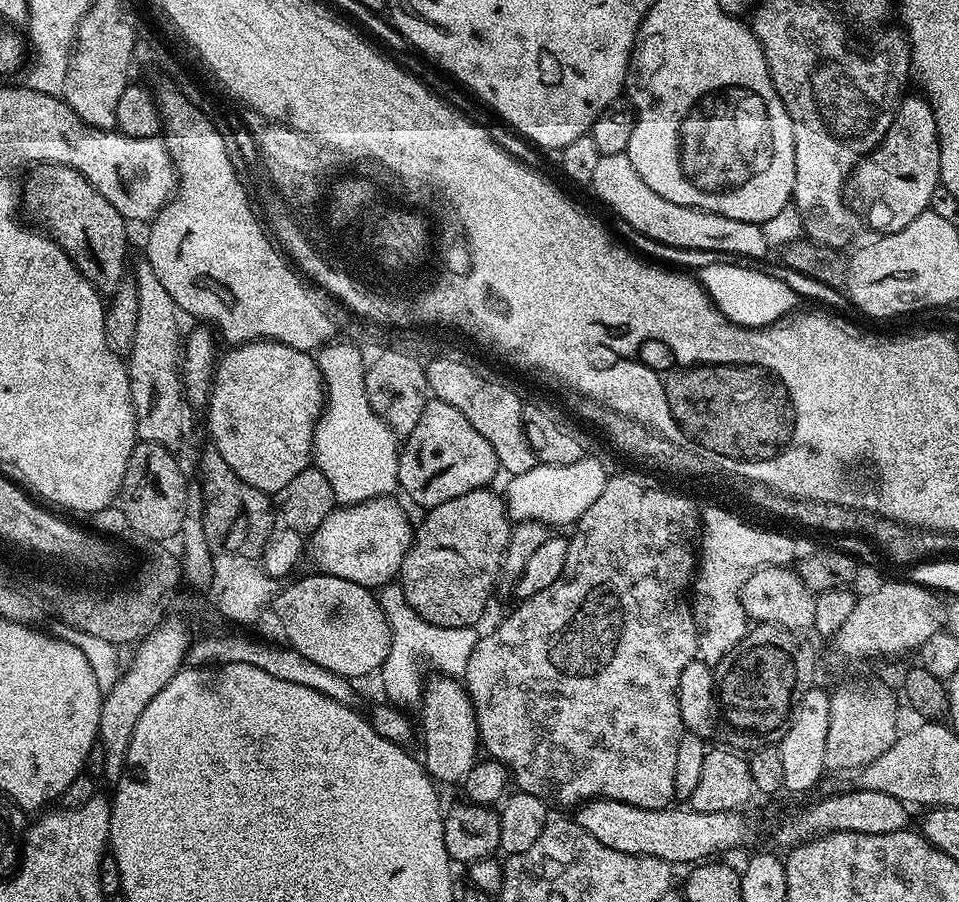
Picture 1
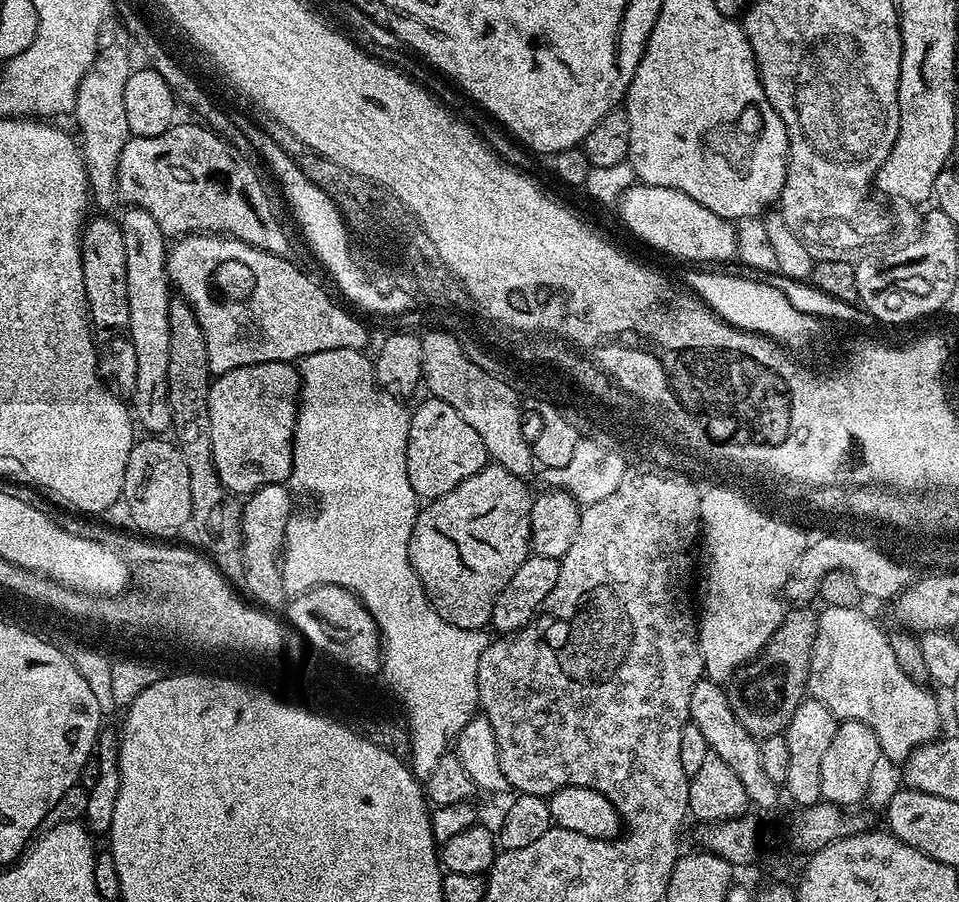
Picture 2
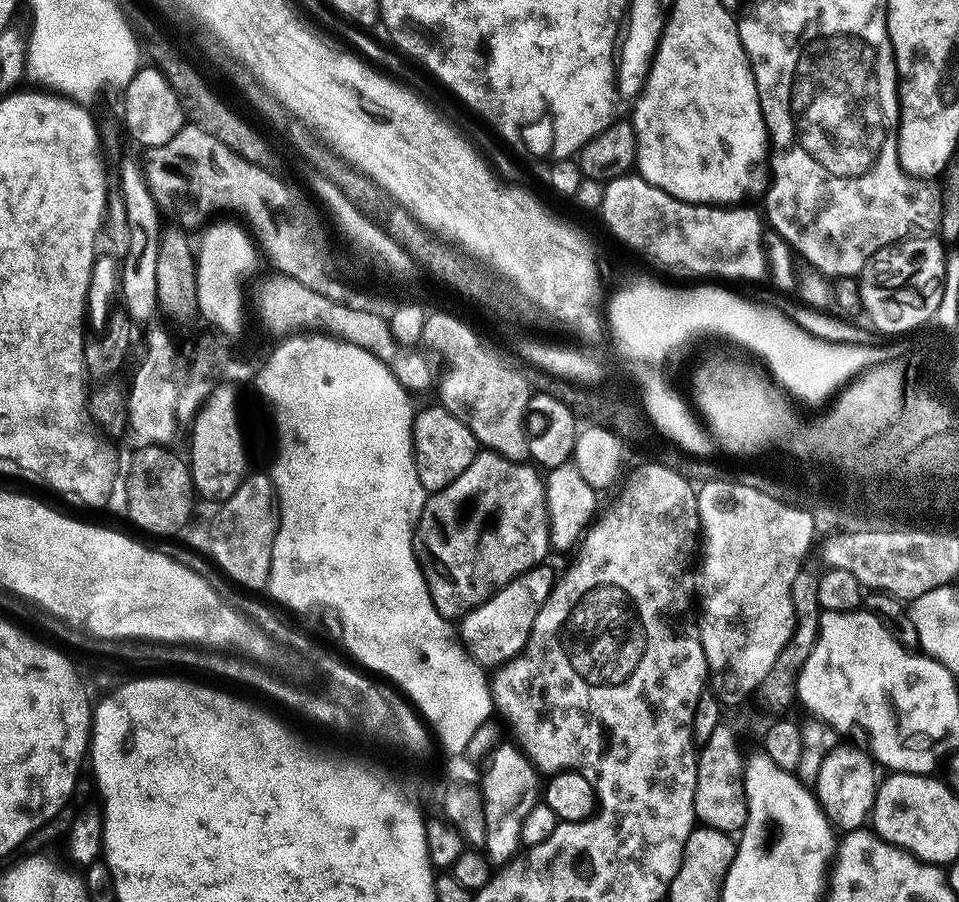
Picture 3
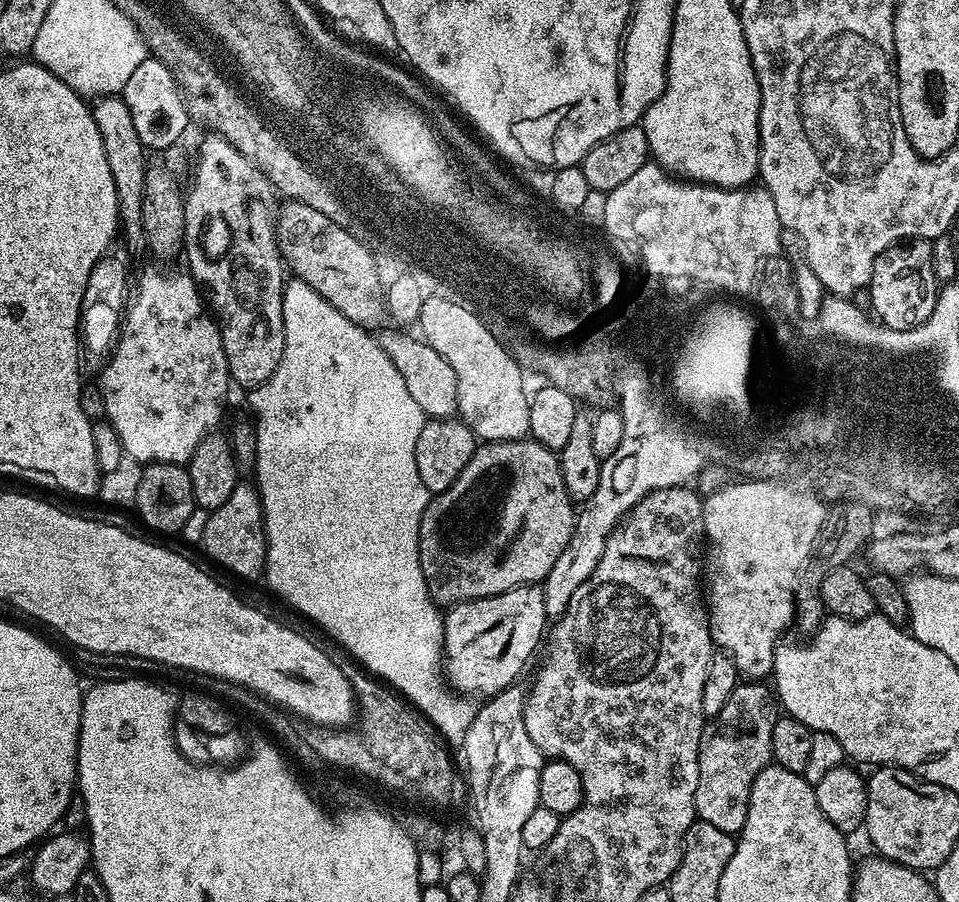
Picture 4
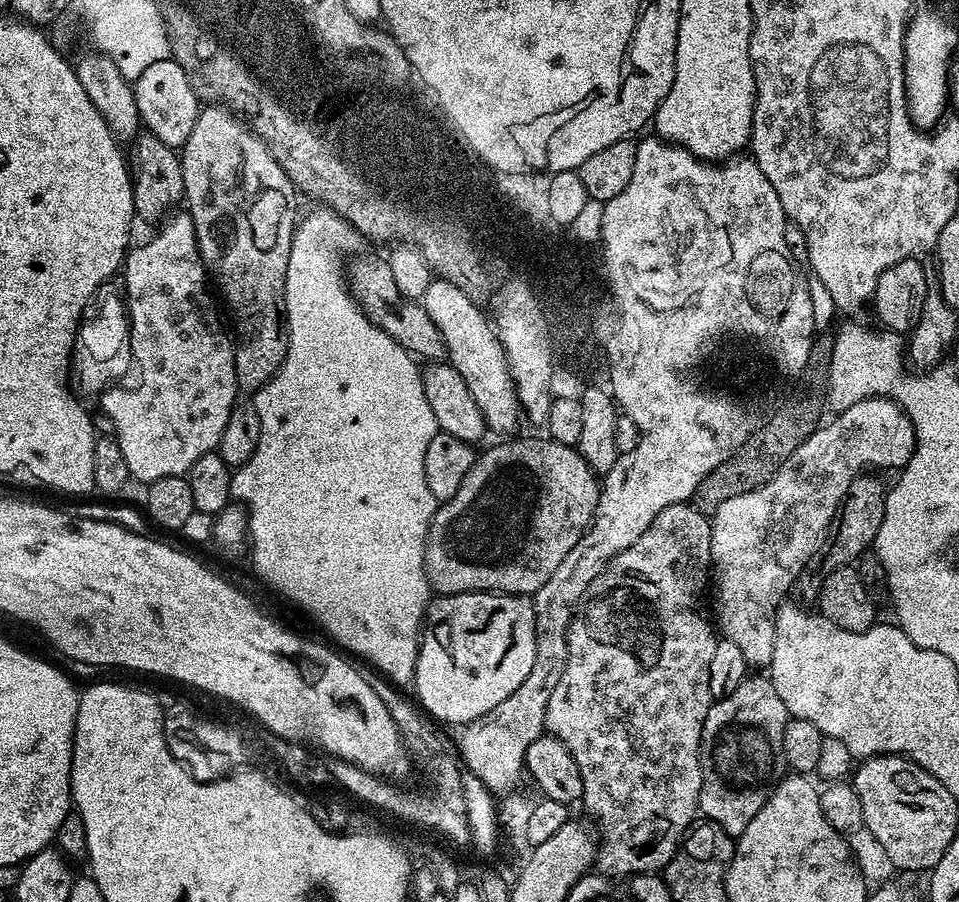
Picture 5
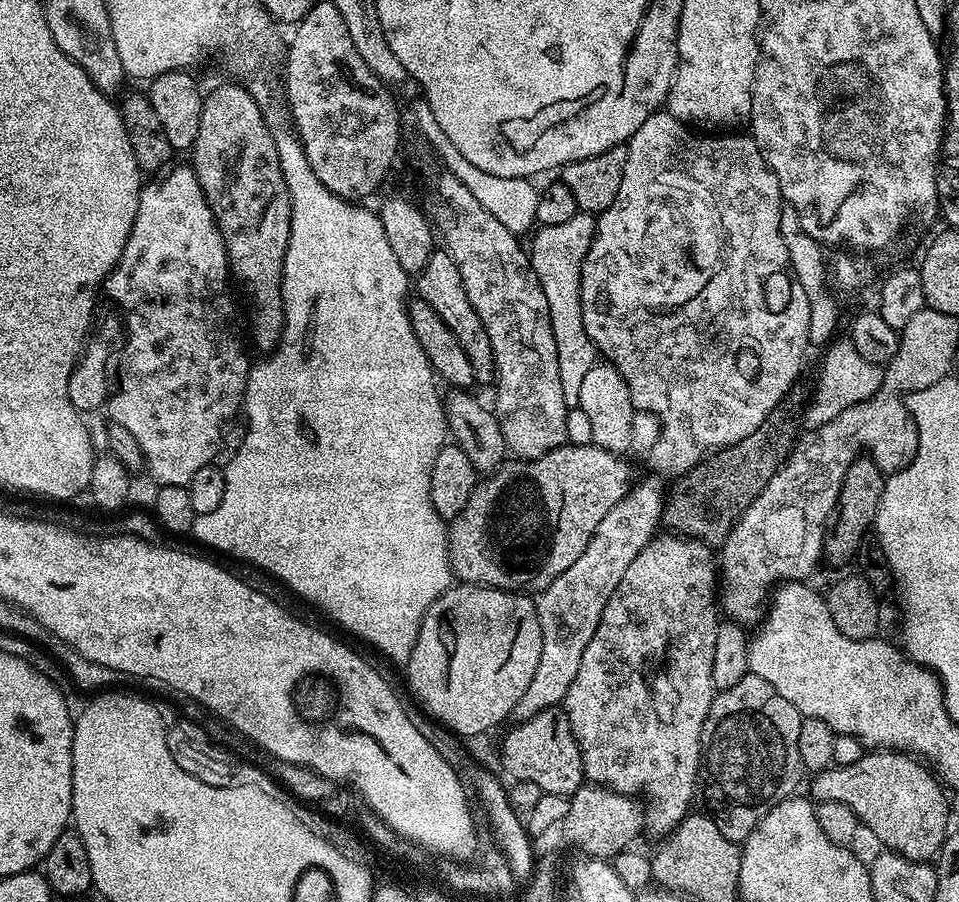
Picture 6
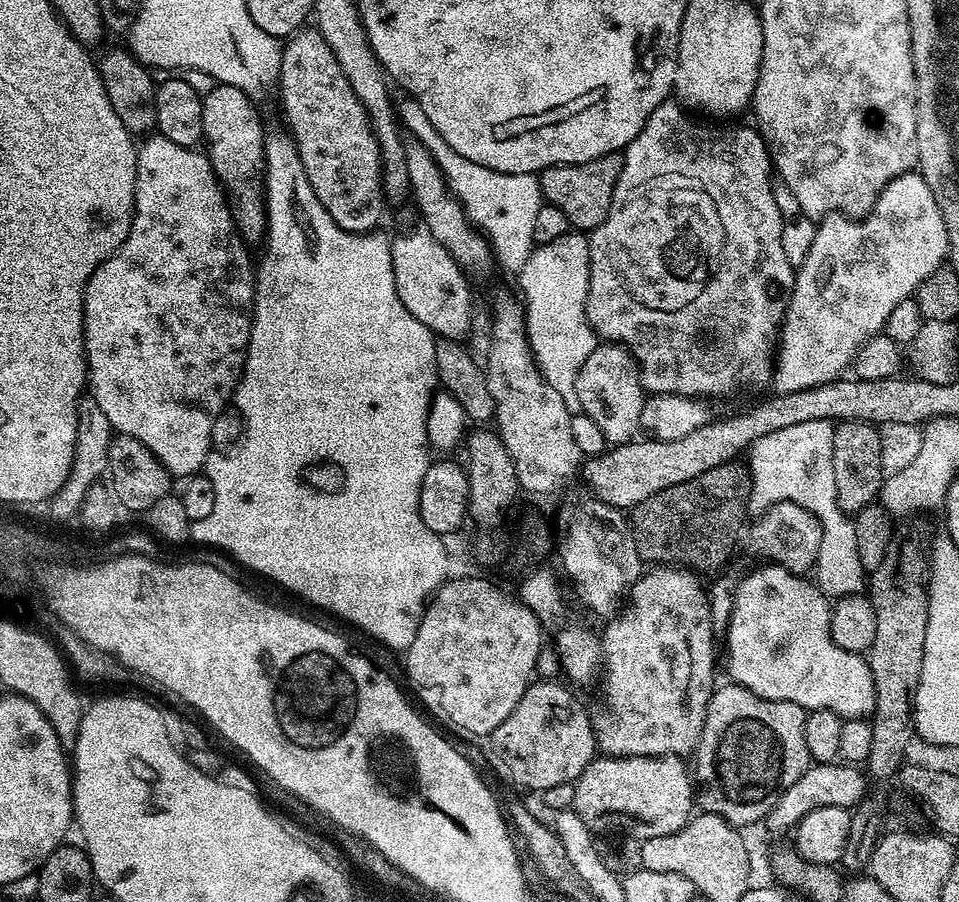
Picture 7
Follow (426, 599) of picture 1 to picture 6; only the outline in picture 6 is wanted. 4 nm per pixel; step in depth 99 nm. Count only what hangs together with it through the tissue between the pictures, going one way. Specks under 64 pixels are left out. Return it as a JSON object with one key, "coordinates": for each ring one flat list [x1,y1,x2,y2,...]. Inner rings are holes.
{"coordinates":[[566,443,533,460,505,459,496,471,487,473,477,483,475,490,472,491,466,502,466,506,462,506,462,510,447,525,448,561,452,567,453,577,465,584,474,584,481,588,501,588,503,592,519,592,521,594,539,594,543,592,546,586,550,586,550,582,554,582,554,578,558,578,558,574,570,570,570,566,574,566,574,562,578,562,578,558,582,558,590,538,598,530,598,522,602,522,602,518,606,518,606,514,610,514,610,510,614,510,614,506,618,506,618,502,622,502,622,498,632,487,634,475,632,476,631,466,624,459,623,455,610,450,602,450,594,443]]}

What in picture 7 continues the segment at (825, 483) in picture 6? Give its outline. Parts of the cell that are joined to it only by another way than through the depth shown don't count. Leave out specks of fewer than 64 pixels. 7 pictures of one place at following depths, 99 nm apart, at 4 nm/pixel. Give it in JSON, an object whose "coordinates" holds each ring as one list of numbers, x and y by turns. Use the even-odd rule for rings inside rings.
{"coordinates":[[782,500,769,503,768,509,753,520,756,521,753,524,751,521,746,540,752,543,752,548,758,555,765,556,765,561,797,574,808,574,815,564,817,567,822,556,824,529,820,527,820,519,815,512]]}

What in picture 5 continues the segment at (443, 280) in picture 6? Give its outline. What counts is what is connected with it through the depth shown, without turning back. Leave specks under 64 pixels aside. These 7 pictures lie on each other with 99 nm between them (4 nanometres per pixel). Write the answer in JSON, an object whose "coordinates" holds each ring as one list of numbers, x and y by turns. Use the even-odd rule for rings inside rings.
{"coordinates":[[439,278,431,281,429,288,426,289,422,297,422,303,426,314,430,314,434,326,438,326,438,330,442,334,444,345,448,351,446,357,447,363,451,364,454,370,458,370,458,374,462,374,466,386,470,386,470,394,474,396,474,402,478,402,478,410,482,410,482,418,488,423,489,429,493,433,515,433,512,431,519,426,520,420,522,421,520,399,518,398,516,387,512,381,512,375,508,369,506,354,502,350,500,339,496,337,495,327,490,323,485,309,481,305,472,302,458,286,454,286,448,280,441,280]]}

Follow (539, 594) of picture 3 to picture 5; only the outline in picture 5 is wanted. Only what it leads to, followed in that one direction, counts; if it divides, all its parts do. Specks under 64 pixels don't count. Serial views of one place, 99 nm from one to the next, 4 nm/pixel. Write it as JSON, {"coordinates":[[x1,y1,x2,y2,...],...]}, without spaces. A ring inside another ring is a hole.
{"coordinates":[[495,592,437,595,428,605,426,627,416,655,415,699,419,707,441,725,469,724,494,710,498,702,510,698,510,694,514,694,514,690,526,682,526,674,530,674,530,669,534,667,535,657,536,609,529,597]]}

